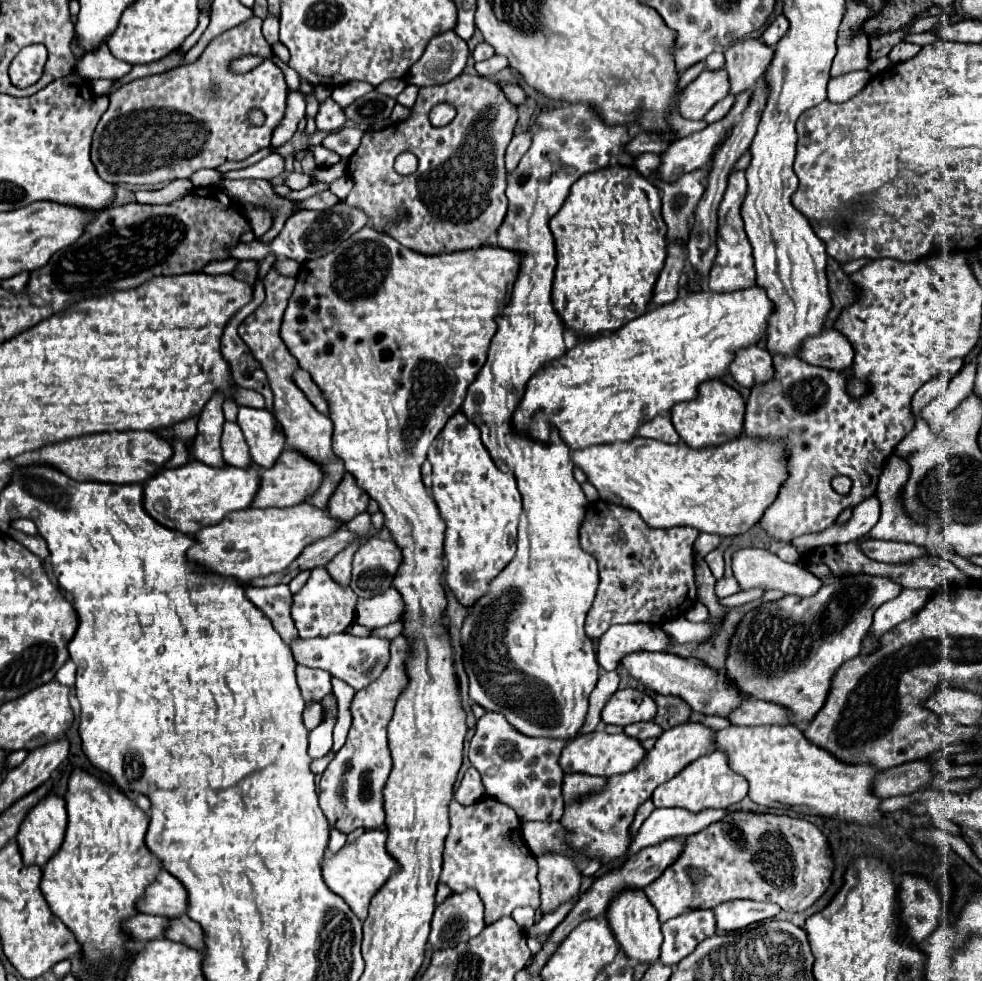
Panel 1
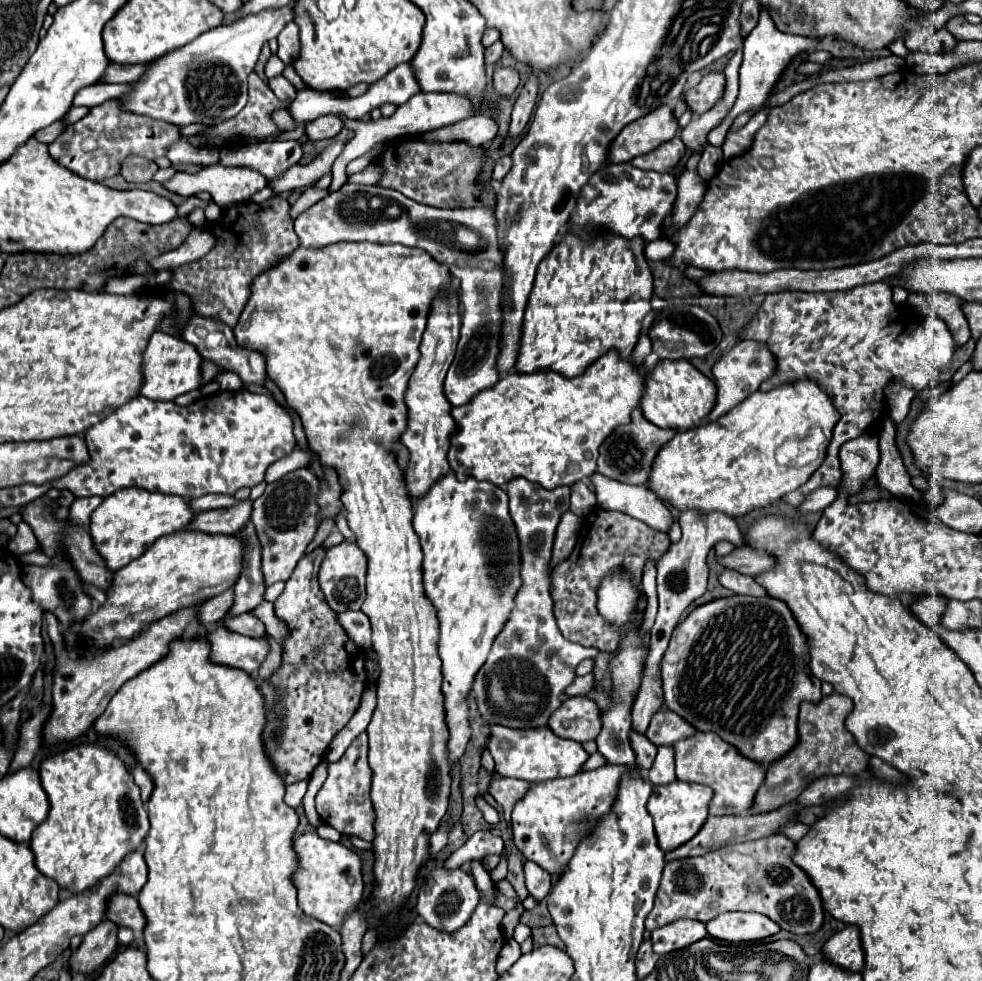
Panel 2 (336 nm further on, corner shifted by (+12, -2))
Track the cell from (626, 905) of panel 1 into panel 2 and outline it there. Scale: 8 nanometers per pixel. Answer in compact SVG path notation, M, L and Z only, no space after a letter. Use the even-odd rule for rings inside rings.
M605 764L597 770L579 772L571 778L555 778L551 782L531 784L527 798L519 800L511 814L515 846L527 860L539 864L549 874L563 874L579 842L591 834L591 828L613 808L623 774L631 772L633 770L627 766Z

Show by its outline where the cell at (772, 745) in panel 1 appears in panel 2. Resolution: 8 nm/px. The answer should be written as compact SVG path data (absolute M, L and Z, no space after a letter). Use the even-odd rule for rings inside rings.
M697 732L687 740L679 740L673 744L675 748L675 764L677 764L677 778L687 782L697 782L713 788L715 796L711 800L711 814L725 816L725 814L749 814L755 794L765 778L765 766L745 758L733 744L725 742L715 732Z

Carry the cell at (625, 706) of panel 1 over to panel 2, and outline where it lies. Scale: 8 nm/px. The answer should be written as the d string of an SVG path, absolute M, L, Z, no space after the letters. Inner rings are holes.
M587 696L567 698L551 716L549 728L559 738L569 738L575 742L595 740L601 732L601 710L595 700Z

